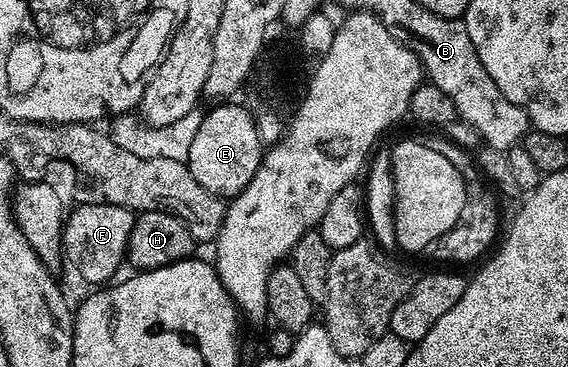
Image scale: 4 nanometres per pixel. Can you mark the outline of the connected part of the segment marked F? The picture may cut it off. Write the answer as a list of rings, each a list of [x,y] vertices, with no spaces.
[[[82,203],[66,214],[61,233],[64,258],[93,285],[105,285],[114,278],[113,274],[126,262],[129,238],[133,228],[134,212],[119,205],[106,203]]]

